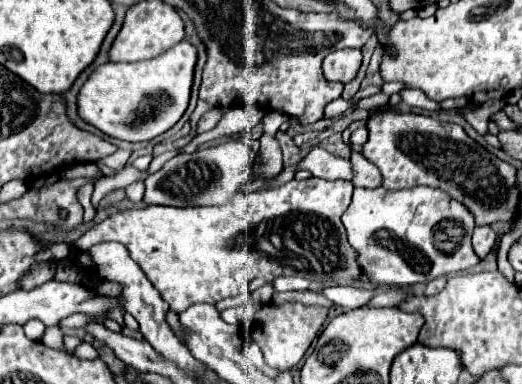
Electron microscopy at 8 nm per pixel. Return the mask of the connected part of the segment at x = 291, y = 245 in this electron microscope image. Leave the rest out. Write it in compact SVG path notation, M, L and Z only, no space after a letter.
M309 178L309 180L291 180L287 184L275 186L275 188L267 188L267 190L259 190L259 192L251 192L251 194L243 194L239 192L237 196L233 196L233 200L229 204L223 206L201 206L201 208L173 208L173 206L145 206L145 208L133 208L133 210L121 210L117 214L111 214L109 218L101 220L99 224L91 226L77 242L75 246L79 250L87 250L93 244L99 242L121 242L123 246L127 246L131 258L141 266L141 270L147 274L147 278L151 280L151 284L161 292L161 298L169 304L171 310L175 310L177 314L183 312L185 308L189 308L189 304L197 304L197 302L207 302L207 304L215 304L223 298L229 296L237 296L243 290L247 290L249 282L255 278L265 278L265 280L275 280L279 276L301 276L307 280L315 280L315 282L333 282L333 286L347 286L355 280L361 278L361 270L357 268L357 260L355 260L355 252L353 248L349 248L349 242L345 240L345 228L341 224L341 214L345 212L345 208L351 202L351 194L353 194L353 184L345 184L343 180L335 180L335 182L327 182L327 180L317 180L317 178Z

